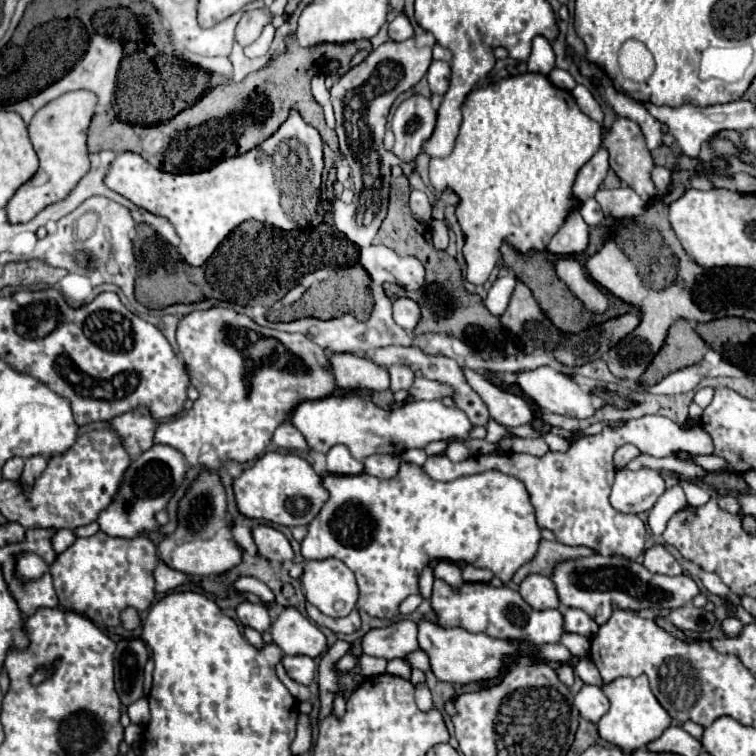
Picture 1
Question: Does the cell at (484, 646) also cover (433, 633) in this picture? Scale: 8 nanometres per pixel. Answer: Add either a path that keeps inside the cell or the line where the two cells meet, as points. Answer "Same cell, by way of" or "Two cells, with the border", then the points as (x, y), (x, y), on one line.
Same cell, by way of (445, 648)

